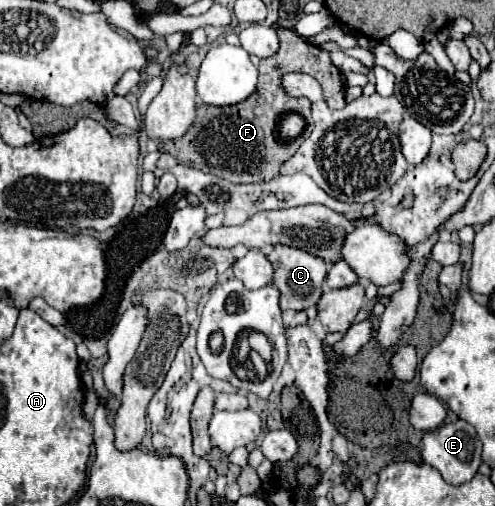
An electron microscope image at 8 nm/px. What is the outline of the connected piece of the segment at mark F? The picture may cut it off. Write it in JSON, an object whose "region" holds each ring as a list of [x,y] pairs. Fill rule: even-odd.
{"region":[[[279,29],[279,39],[281,39],[281,49],[273,55],[273,57],[267,57],[267,59],[261,59],[259,63],[259,85],[257,85],[257,91],[237,103],[237,105],[229,105],[229,107],[211,107],[211,105],[205,105],[205,103],[199,103],[197,105],[197,119],[193,121],[191,129],[187,129],[187,133],[181,137],[181,139],[175,139],[175,141],[167,141],[161,151],[167,151],[171,153],[179,163],[185,163],[193,169],[199,169],[199,171],[205,171],[205,173],[211,173],[211,175],[217,175],[217,177],[223,177],[227,181],[233,181],[233,183],[259,183],[259,181],[267,181],[267,179],[273,179],[279,175],[279,167],[283,161],[287,161],[299,147],[299,143],[303,139],[307,139],[307,133],[311,133],[311,119],[305,117],[305,129],[303,133],[293,139],[293,141],[279,141],[279,135],[277,135],[277,121],[283,113],[299,113],[303,111],[303,107],[289,107],[287,101],[285,101],[285,93],[283,93],[283,87],[281,87],[281,75],[287,73],[287,71],[301,71],[301,73],[309,73],[313,75],[321,87],[323,87],[323,93],[325,93],[325,101],[331,109],[343,109],[347,105],[345,101],[345,83],[343,83],[343,75],[341,71],[333,65],[331,57],[327,51],[323,51],[321,47],[315,47],[311,43],[307,43],[307,39],[303,39],[301,35],[297,35],[295,31],[291,29]]]}

